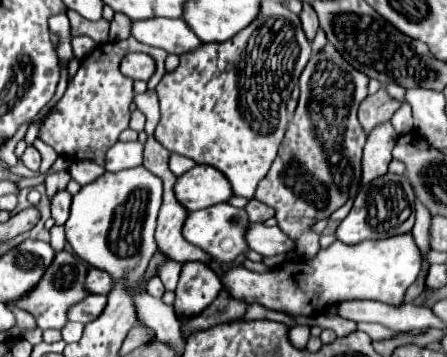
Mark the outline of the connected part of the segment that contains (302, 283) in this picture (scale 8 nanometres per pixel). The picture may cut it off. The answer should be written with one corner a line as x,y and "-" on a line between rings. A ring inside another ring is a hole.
403,233
389,239
379,239
379,241
361,241
357,245
335,241
331,247
321,249
317,257
311,261
303,261
303,259
293,259
289,263
285,261
283,265
279,265
269,273
253,273
245,267
233,267
223,275
221,281
227,287
227,291
237,299
245,299
249,303
259,301
269,309
285,311
289,315
319,315
329,303
333,301
341,303
345,299
375,299
391,305
401,305
403,293
417,279
419,271
421,271
421,251
415,245
413,235

